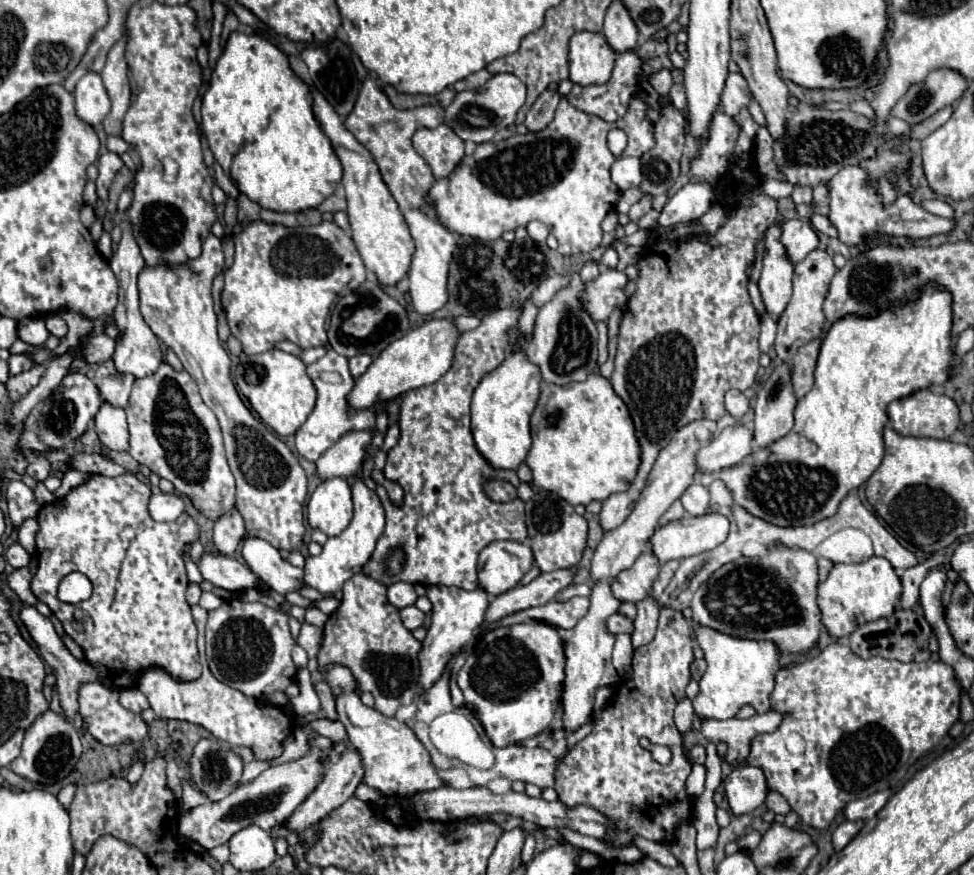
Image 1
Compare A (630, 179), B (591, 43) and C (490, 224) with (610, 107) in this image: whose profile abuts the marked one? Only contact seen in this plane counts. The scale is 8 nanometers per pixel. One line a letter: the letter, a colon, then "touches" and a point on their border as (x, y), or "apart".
A: apart
B: touches (605, 81)
C: touches (598, 115)

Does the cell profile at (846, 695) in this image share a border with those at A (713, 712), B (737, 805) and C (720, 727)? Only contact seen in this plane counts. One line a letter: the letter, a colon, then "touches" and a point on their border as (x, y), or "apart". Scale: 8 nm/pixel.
A: touches (772, 688)
B: touches (762, 773)
C: touches (764, 732)

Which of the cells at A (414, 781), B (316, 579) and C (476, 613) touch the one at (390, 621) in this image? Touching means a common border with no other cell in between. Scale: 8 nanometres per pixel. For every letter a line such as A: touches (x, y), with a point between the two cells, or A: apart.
A: touches (346, 667)
B: touches (350, 577)
C: touches (419, 667)

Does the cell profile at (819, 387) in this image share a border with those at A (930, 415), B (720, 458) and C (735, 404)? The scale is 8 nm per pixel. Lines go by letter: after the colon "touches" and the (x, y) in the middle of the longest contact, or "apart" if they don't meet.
A: touches (903, 397)
B: touches (735, 463)
C: apart

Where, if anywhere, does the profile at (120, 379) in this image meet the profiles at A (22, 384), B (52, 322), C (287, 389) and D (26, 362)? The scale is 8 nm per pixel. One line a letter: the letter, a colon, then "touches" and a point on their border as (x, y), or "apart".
A: apart
B: apart
C: apart
D: apart

